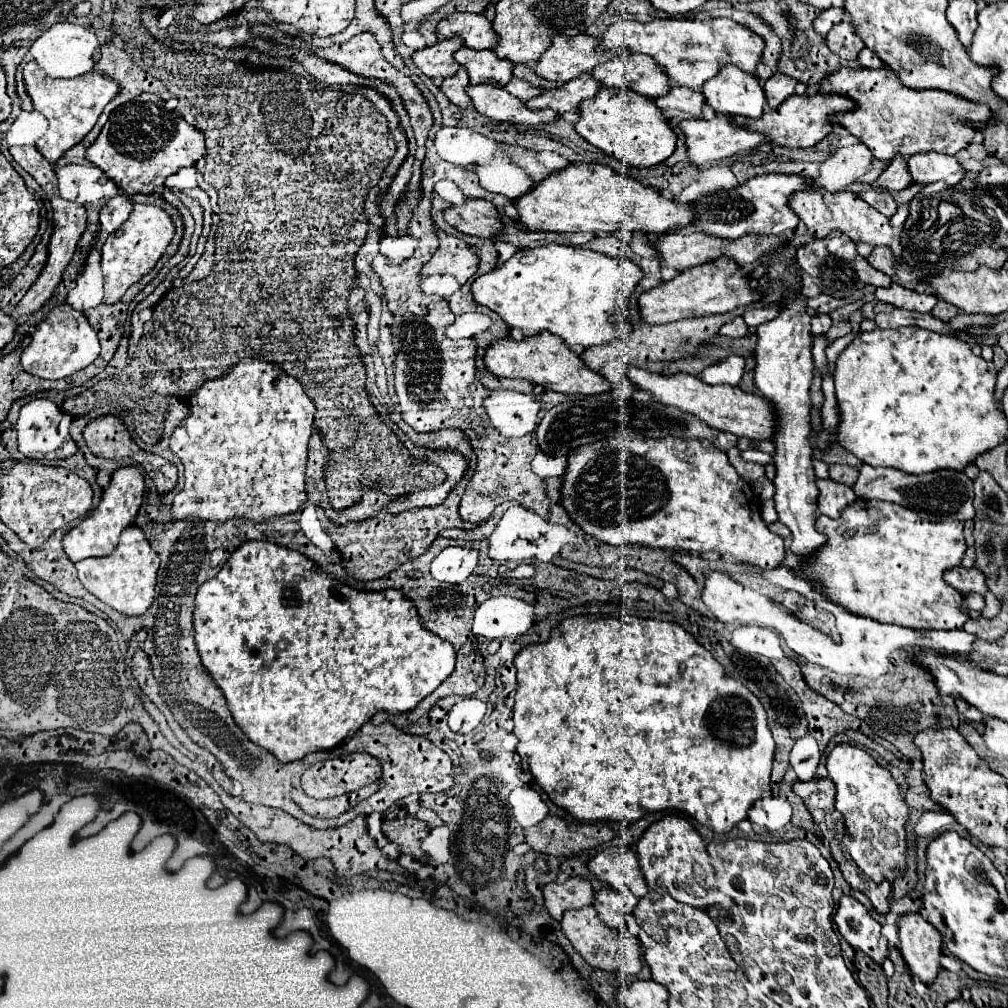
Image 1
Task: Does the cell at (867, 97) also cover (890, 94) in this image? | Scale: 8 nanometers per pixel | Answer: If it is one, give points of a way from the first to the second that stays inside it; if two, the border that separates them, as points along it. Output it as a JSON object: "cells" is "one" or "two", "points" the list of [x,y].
{"cells":"one","points":[[878,97]]}

